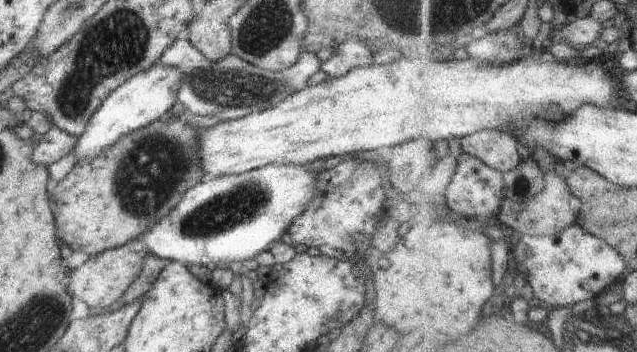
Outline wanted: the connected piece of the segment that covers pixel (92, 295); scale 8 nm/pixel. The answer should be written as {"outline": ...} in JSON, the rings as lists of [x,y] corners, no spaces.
{"outline":[[[125,245],[104,251],[96,256],[90,256],[81,267],[68,272],[65,284],[72,299],[84,302],[91,313],[96,313],[105,311],[118,299],[123,298],[140,276],[142,267],[142,254],[132,251],[128,245]]]}

